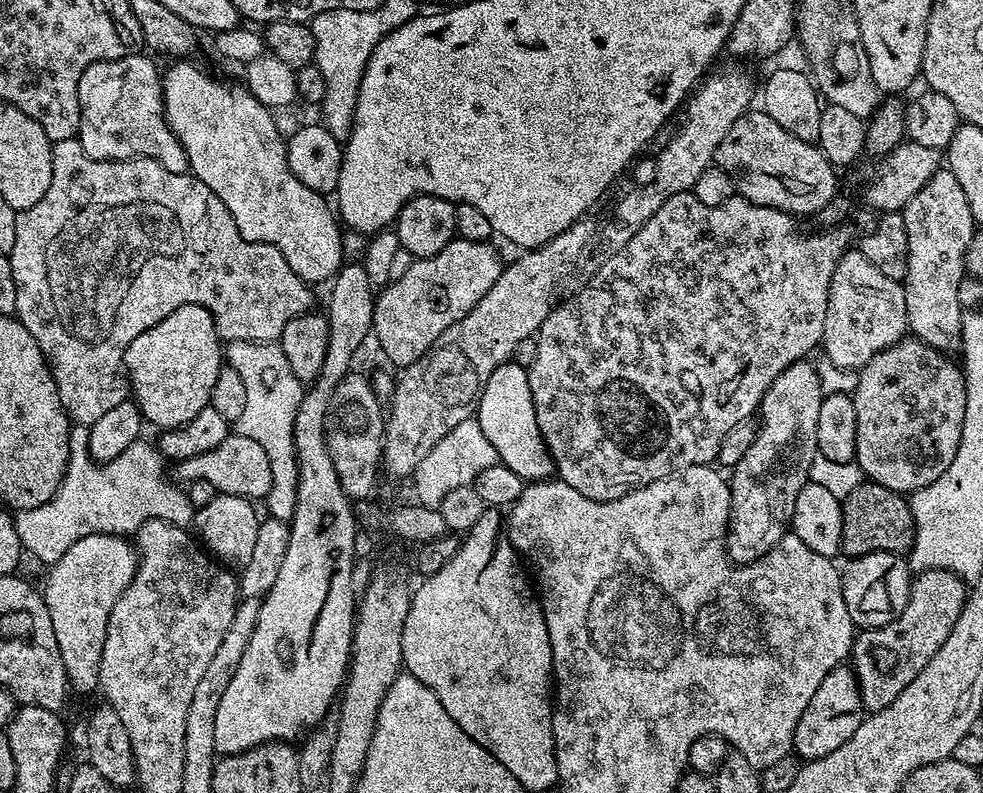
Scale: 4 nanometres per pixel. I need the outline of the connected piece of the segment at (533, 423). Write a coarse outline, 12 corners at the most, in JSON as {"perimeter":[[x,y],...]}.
{"perimeter":[[528,368],[494,370],[478,405],[499,463],[526,482],[554,472]]}

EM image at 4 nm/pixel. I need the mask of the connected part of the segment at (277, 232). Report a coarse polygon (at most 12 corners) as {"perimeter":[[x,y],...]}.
{"perimeter":[[184,58],[164,119],[242,238],[317,286],[346,260],[275,115]]}

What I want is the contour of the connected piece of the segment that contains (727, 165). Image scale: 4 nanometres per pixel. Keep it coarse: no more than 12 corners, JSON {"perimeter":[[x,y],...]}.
{"perimeter":[[749,110],[718,146],[737,193],[800,218],[838,195],[815,143]]}

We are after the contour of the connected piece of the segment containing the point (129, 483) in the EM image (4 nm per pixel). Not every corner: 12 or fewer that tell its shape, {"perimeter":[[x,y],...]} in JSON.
{"perimeter":[[141,438],[95,463],[74,446],[48,504],[17,511],[44,566],[87,536],[151,520],[187,529],[194,505]]}

